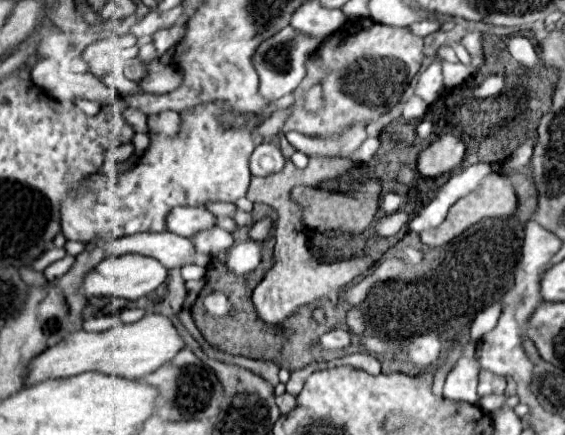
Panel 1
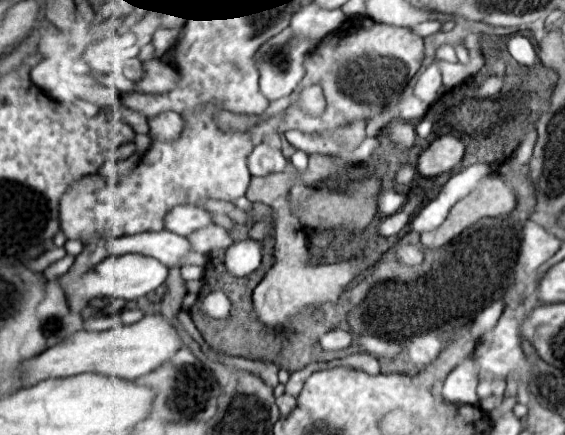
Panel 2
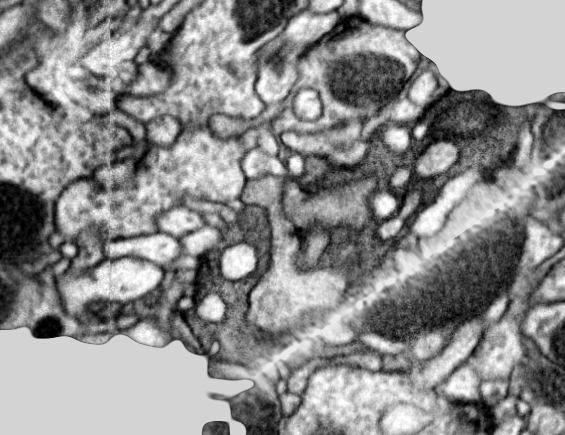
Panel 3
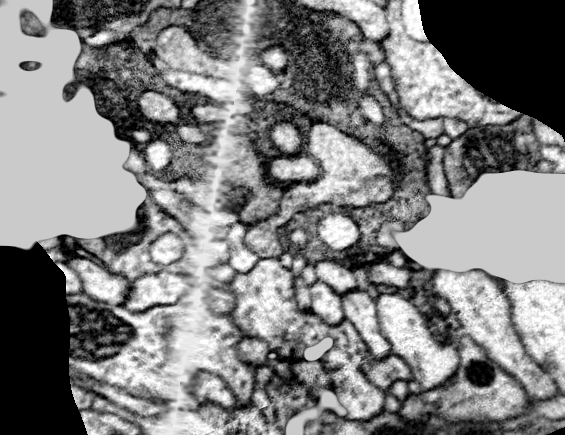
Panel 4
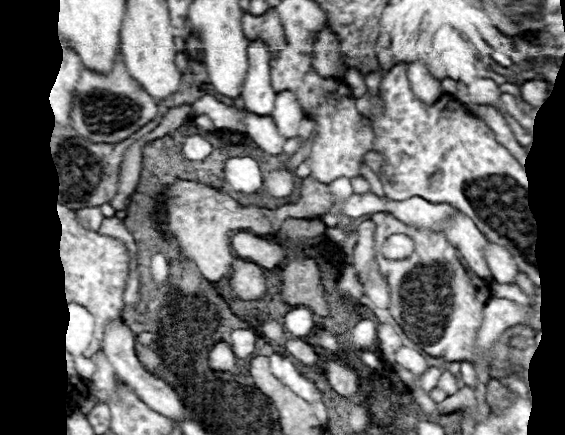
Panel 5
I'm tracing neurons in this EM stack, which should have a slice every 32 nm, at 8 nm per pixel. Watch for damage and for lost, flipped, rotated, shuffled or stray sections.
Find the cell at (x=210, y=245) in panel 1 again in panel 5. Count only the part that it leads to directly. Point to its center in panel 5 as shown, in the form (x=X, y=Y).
(x=261, y=129)

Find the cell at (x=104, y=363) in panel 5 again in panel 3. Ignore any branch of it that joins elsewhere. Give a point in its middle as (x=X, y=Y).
(x=463, y=386)

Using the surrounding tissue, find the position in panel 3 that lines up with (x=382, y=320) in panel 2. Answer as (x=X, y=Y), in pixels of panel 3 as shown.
(x=385, y=316)

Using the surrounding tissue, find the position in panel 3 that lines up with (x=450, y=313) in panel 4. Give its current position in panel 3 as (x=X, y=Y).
(x=115, y=328)

